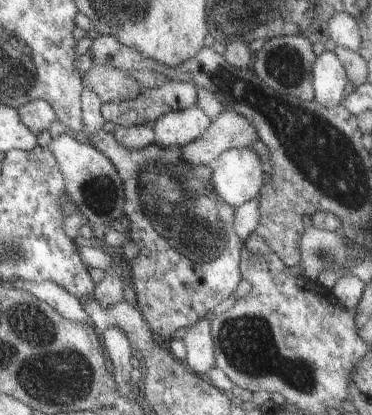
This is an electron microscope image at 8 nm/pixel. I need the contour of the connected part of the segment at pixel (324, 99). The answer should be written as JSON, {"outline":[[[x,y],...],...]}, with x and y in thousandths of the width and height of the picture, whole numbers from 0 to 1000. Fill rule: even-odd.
{"outline":[[[871,123],[839,159],[844,241],[860,255],[892,263],[922,246],[922,222],[935,188],[919,149],[898,125]]]}

